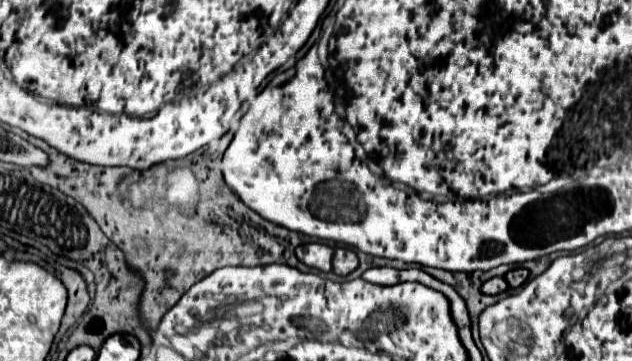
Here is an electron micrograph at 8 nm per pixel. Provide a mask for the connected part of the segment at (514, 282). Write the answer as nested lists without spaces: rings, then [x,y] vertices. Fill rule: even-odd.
[[[516,267],[516,269],[512,269],[512,271],[508,271],[508,273],[504,275],[504,279],[508,281],[508,285],[514,287],[514,289],[522,287],[522,285],[528,281],[528,277],[530,277],[530,271],[524,269],[524,267]]]

